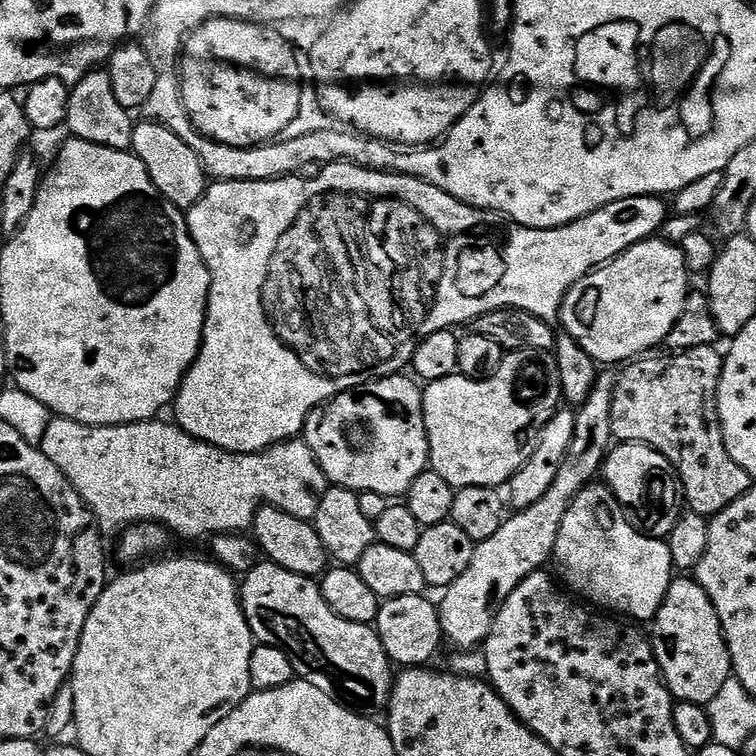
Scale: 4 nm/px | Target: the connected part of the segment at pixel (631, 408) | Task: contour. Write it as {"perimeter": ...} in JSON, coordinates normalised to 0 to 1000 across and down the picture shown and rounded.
{"perimeter":[[[918,458],[918,463],[877,468],[869,476],[843,474],[835,478],[824,488],[827,492],[815,497],[810,538],[811,578],[827,587],[853,587],[876,599],[896,627],[909,671],[925,683],[938,685],[976,664],[976,659],[981,659],[981,653],[997,643],[992,627],[987,627],[987,622],[981,622],[981,616],[976,616],[960,595],[947,536],[958,488],[958,471],[950,462],[947,458]]]}

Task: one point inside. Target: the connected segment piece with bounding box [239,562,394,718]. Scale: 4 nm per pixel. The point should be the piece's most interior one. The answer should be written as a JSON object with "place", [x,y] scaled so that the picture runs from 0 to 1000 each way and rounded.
{"place":[459,873]}

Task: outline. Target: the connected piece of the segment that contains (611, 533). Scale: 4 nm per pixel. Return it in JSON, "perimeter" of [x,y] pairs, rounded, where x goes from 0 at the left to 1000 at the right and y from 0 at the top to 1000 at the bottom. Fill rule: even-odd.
{"perimeter":[[[784,638],[774,643],[765,653],[765,659],[759,659],[754,675],[749,675],[749,685],[743,685],[743,701],[738,701],[733,741],[734,745],[741,745],[742,754],[751,761],[751,772],[763,790],[774,788],[767,791],[779,800],[810,812],[819,812],[836,823],[866,821],[868,808],[876,802],[881,780],[886,780],[892,766],[882,718],[877,713],[864,712],[844,701],[843,694],[836,692],[832,679],[798,638]]]}

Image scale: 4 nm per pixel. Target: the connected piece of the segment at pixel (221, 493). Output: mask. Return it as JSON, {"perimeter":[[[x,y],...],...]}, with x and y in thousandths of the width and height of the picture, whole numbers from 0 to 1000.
{"perimeter":[[[69,553],[52,594],[82,622],[82,627],[103,648],[114,669],[127,681],[127,692],[139,705],[157,705],[177,693],[216,693],[224,705],[238,709],[323,706],[333,697],[333,687],[347,668],[361,667],[389,685],[417,689],[421,669],[434,652],[437,636],[401,581],[374,582],[361,593],[336,601],[315,601],[284,593],[242,571],[231,560],[216,561],[202,553],[181,561],[152,561],[126,566],[97,556]]]}

